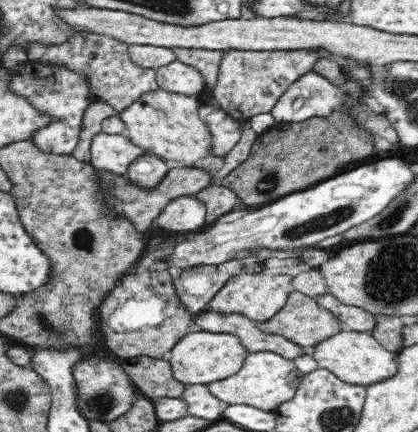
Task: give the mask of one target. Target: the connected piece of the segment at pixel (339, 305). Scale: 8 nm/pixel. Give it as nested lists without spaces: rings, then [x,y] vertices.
[[[333,294],[319,295],[319,297],[315,297],[315,300],[317,300],[321,306],[330,309],[331,312],[339,318],[344,329],[370,333],[377,327],[377,320],[375,320],[374,313],[361,307],[340,302]]]

